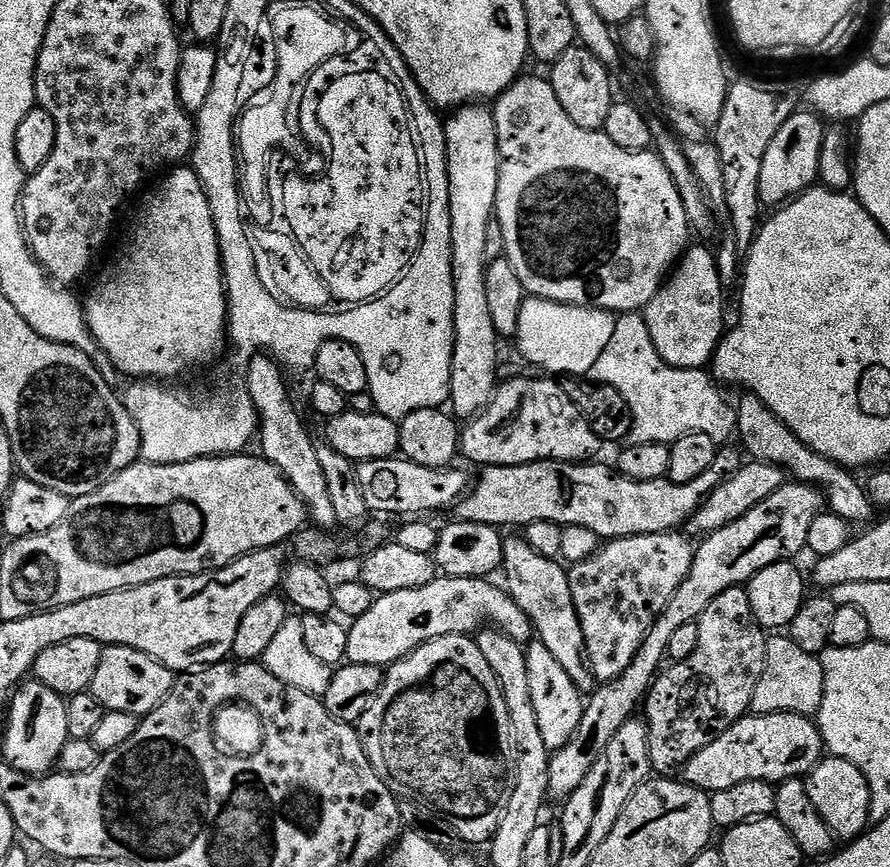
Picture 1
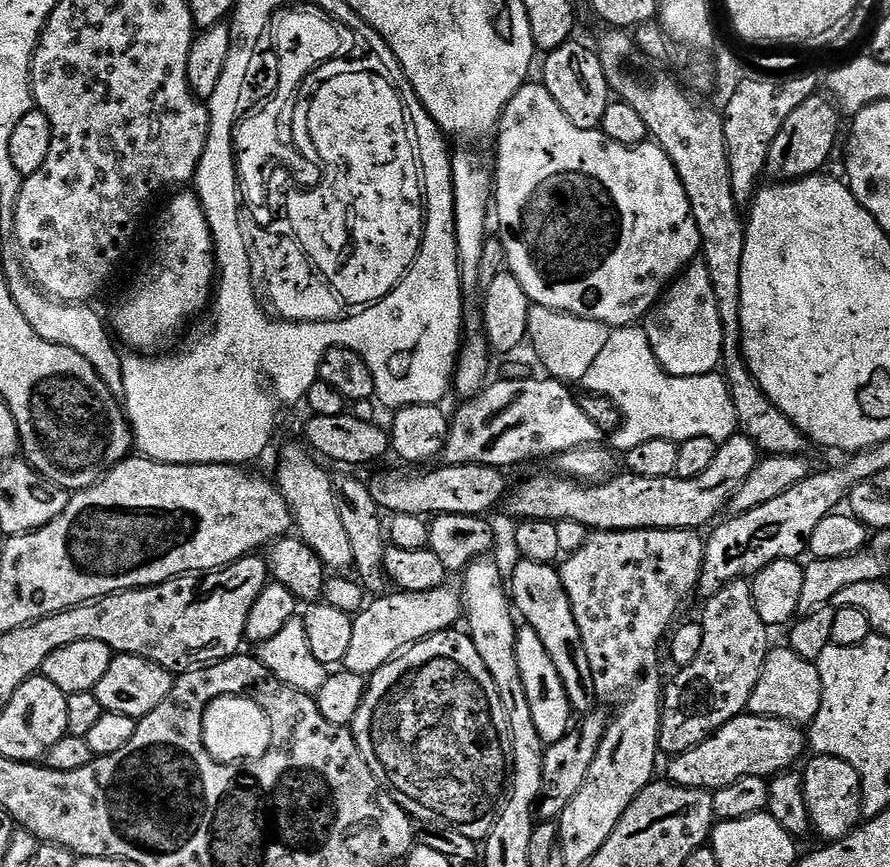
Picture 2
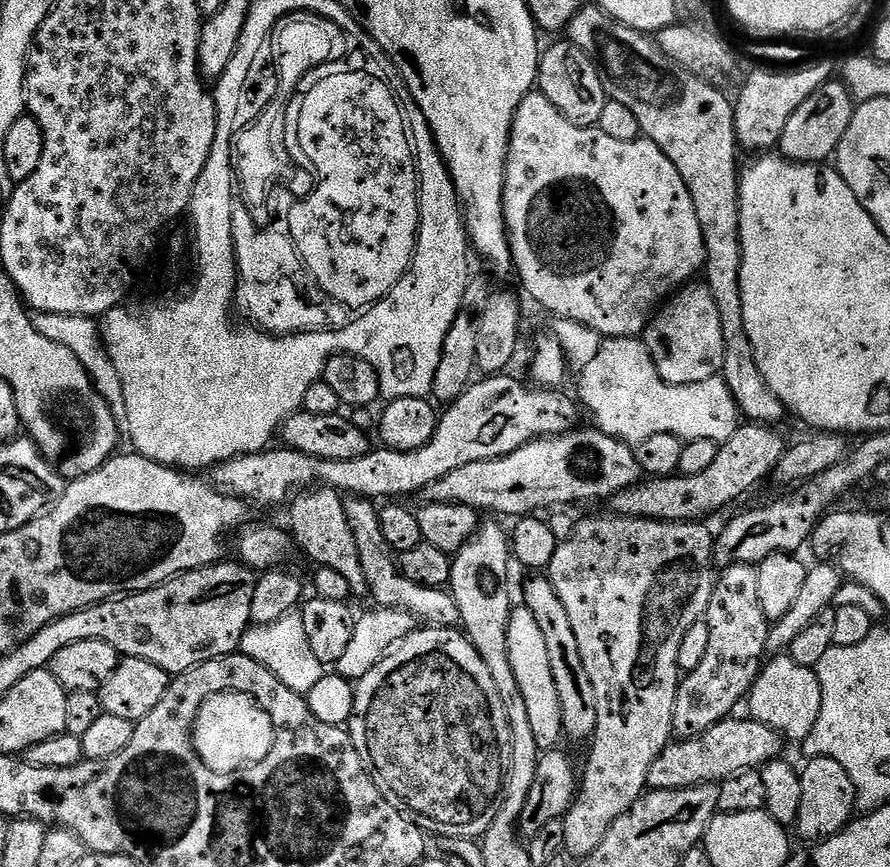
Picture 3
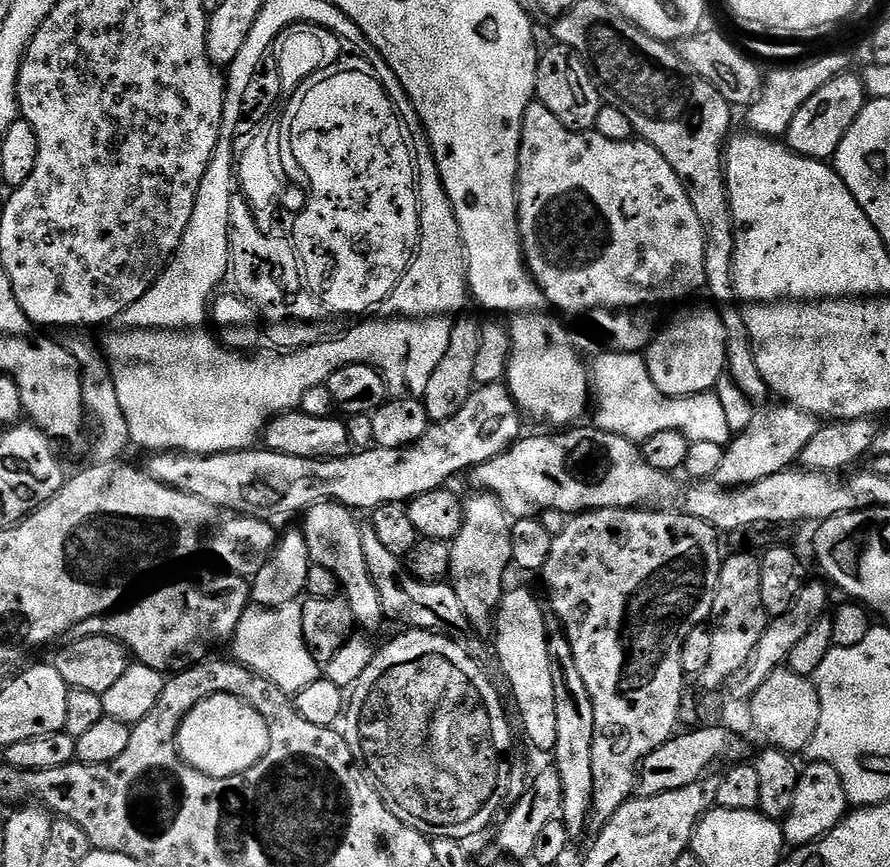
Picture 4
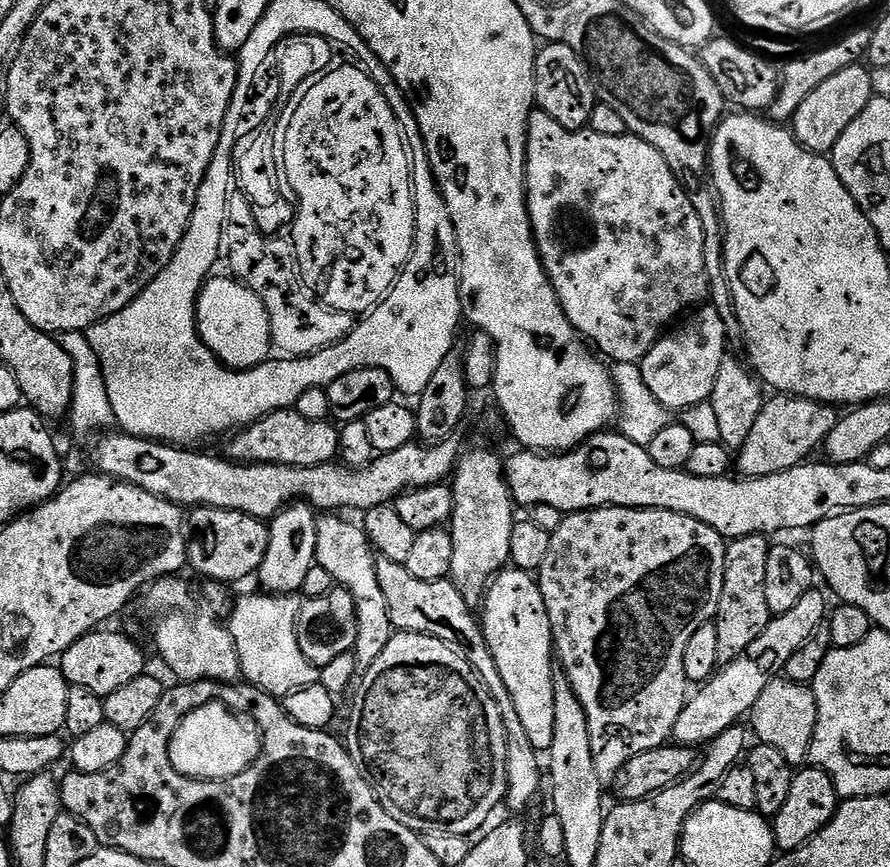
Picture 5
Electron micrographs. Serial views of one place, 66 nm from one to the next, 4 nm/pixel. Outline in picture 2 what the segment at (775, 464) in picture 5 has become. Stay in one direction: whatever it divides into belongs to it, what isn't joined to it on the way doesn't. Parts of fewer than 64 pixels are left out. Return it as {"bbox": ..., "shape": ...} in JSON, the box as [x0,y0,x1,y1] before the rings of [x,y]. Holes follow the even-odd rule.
{"bbox":[502,434,758,532],"shape":[[[735,434],[721,443],[714,454],[714,462],[698,478],[682,478],[667,476],[666,478],[642,478],[631,474],[614,474],[609,480],[601,480],[599,484],[577,482],[568,476],[551,474],[552,476],[536,476],[533,480],[524,480],[516,489],[507,493],[502,508],[510,515],[522,520],[569,520],[582,522],[589,530],[598,532],[621,532],[622,530],[704,530],[717,519],[720,511],[727,509],[732,496],[750,478],[750,470],[754,470],[758,459],[758,449],[750,438],[743,434]]]}

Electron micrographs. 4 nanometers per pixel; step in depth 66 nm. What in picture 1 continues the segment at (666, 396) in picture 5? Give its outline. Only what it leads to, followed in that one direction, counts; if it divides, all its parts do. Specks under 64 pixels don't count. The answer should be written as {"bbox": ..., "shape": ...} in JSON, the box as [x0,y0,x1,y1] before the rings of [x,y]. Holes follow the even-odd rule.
{"bbox":[642,247,725,369],"shape":[[[689,247],[654,298],[642,310],[658,354],[676,368],[703,369],[725,335],[724,292],[713,249]]]}

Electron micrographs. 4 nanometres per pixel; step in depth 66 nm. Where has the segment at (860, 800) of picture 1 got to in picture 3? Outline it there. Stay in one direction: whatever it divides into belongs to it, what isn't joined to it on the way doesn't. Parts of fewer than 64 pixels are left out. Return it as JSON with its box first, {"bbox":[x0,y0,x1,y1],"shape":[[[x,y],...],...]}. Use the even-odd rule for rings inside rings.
{"bbox":[794,756,858,846],"shape":[[[813,756],[807,763],[805,768],[799,769],[802,803],[798,809],[794,832],[802,839],[809,840],[809,845],[815,846],[822,840],[837,836],[841,830],[847,828],[857,815],[858,809],[854,782],[850,782],[850,774],[846,774],[846,770],[842,770],[842,766],[834,762],[834,758]]]}

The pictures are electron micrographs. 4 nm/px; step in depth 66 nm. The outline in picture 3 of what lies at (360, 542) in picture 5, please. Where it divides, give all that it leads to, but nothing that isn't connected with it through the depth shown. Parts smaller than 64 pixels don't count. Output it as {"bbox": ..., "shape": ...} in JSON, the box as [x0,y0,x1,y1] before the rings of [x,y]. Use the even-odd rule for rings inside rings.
{"bbox":[287,487,368,598],"shape":[[[317,487],[315,490],[305,491],[287,505],[289,524],[287,527],[290,529],[295,547],[299,551],[301,548],[313,560],[313,565],[342,574],[342,578],[350,582],[352,596],[358,598],[367,593],[368,587],[366,578],[362,574],[362,564],[358,562],[358,548],[354,546],[350,524],[346,522],[344,502],[345,497],[335,488]]]}

